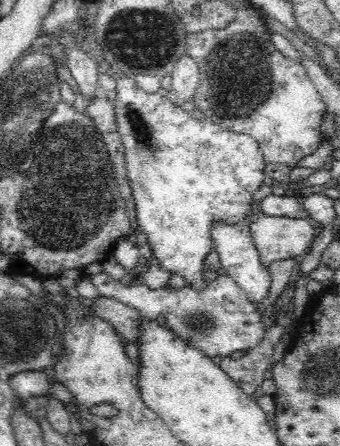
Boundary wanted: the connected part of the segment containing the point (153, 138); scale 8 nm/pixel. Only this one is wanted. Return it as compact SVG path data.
M117 76L116 80L117 97L114 101L115 120L117 123L117 131L121 135L121 142L125 151L125 165L128 181L130 182L131 197L134 198L134 206L136 211L135 221L138 222L138 229L148 236L148 246L152 250L152 262L157 263L164 271L168 271L171 276L180 276L186 280L186 287L194 289L197 293L202 293L208 282L205 280L205 262L210 251L214 251L214 239L212 238L212 229L216 223L230 225L236 227L240 223L246 221L249 214L254 214L252 209L253 195L258 191L259 187L264 184L264 167L266 160L261 150L261 145L251 136L244 133L234 133L230 130L218 128L210 120L198 120L187 113L180 106L176 106L166 96L160 96L158 92L147 93L142 88L136 86L136 82L132 78Z

